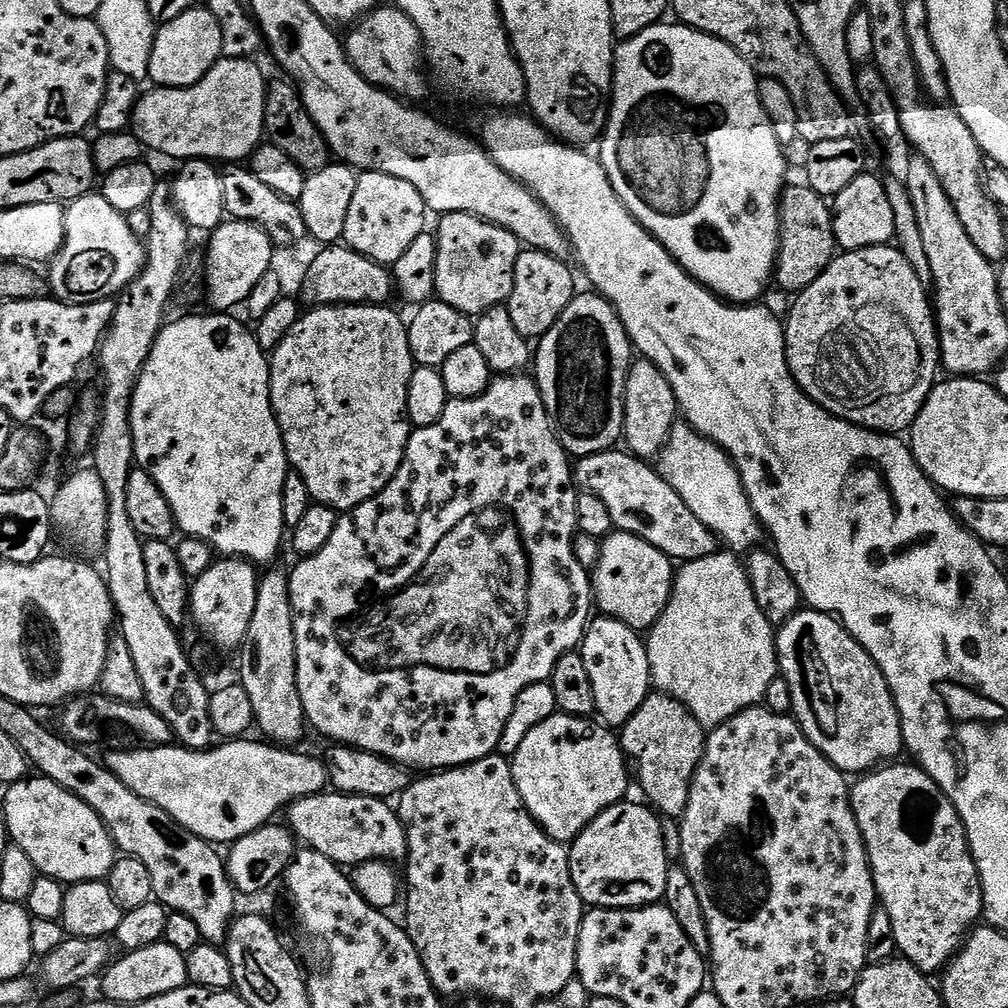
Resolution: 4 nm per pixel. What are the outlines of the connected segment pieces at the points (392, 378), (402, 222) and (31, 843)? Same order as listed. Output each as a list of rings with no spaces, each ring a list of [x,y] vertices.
[[[338,304],[335,306],[316,306],[306,311],[289,331],[276,351],[271,353],[270,367],[272,369],[272,409],[284,439],[284,449],[288,455],[288,463],[297,474],[306,482],[306,490],[310,490],[313,501],[325,504],[328,508],[335,508],[337,513],[347,514],[362,502],[374,498],[389,484],[402,466],[402,458],[406,454],[410,425],[408,423],[408,387],[412,377],[414,361],[408,330],[405,321],[400,321],[396,312],[391,312],[391,307],[378,304]]]
[[[360,172],[356,178],[354,199],[350,202],[350,214],[346,214],[346,230],[343,243],[358,254],[374,262],[391,266],[406,254],[410,242],[426,230],[426,209],[422,194],[398,178],[381,172]]]
[[[25,778],[17,784],[7,785],[4,796],[2,818],[8,827],[11,843],[17,844],[34,862],[37,873],[59,880],[65,886],[81,884],[87,880],[104,880],[118,859],[118,849],[112,842],[108,827],[100,821],[100,815],[86,802],[79,800],[73,792],[58,786],[53,780]]]

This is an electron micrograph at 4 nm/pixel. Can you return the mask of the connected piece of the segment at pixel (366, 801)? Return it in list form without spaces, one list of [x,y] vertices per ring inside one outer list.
[[[325,790],[317,796],[293,800],[286,808],[287,814],[286,824],[292,834],[318,854],[326,854],[326,858],[330,858],[338,865],[355,866],[371,860],[397,862],[396,860],[403,861],[408,855],[404,823],[400,820],[399,811],[387,800],[379,800],[373,796],[345,796],[343,792]]]

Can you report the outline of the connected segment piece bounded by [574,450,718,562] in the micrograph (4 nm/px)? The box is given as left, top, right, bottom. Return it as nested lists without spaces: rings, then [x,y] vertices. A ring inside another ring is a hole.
[[[609,450],[593,456],[581,456],[574,464],[574,480],[583,491],[602,498],[606,510],[610,510],[613,525],[619,531],[629,532],[662,550],[674,562],[701,560],[717,555],[718,539],[682,502],[682,498],[660,475],[651,463],[632,455],[627,450]]]

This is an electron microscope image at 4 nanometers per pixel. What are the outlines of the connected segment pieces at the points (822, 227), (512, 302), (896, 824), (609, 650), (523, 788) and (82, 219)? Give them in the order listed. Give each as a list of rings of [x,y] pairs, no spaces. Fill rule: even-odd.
[[[799,182],[793,186],[785,187],[780,194],[780,249],[776,254],[776,270],[774,273],[775,287],[784,292],[799,294],[806,291],[819,276],[827,270],[830,262],[838,255],[838,245],[834,234],[832,209],[825,197],[816,193],[807,183]]]
[[[535,250],[521,251],[518,262],[514,266],[514,290],[506,302],[510,310],[510,318],[518,334],[529,338],[545,336],[558,322],[562,310],[570,306],[573,296],[577,295],[576,280],[565,261],[559,256],[551,256]]]
[[[888,762],[867,774],[861,775],[857,784],[853,783],[850,788],[852,809],[856,815],[856,821],[860,827],[860,833],[864,836],[864,844],[868,847],[868,861],[872,867],[872,880],[876,883],[876,894],[879,903],[890,914],[890,922],[894,926],[894,938],[896,939],[896,952],[901,957],[919,968],[925,974],[939,973],[947,965],[948,961],[960,951],[961,944],[966,937],[977,927],[984,911],[984,891],[980,885],[980,875],[976,869],[976,863],[972,852],[968,848],[968,835],[960,821],[958,810],[950,802],[950,798],[941,788],[934,783],[924,769],[915,763],[900,764],[901,762]]]
[[[600,614],[589,623],[578,651],[590,674],[599,719],[608,726],[624,725],[654,688],[645,637],[613,616]]]
[[[563,714],[546,718],[546,722],[538,722],[538,726],[534,726],[530,734],[526,734],[522,746],[518,746],[518,750],[510,757],[512,777],[526,810],[552,840],[575,840],[584,827],[594,822],[598,814],[602,814],[602,810],[621,803],[629,795],[630,768],[626,763],[624,750],[620,747],[617,733],[609,730],[603,723],[591,724],[592,722],[582,716]]]
[[[89,194],[71,201],[64,209],[65,242],[61,250],[51,261],[46,279],[51,295],[64,304],[93,304],[99,300],[110,300],[119,297],[144,268],[146,244],[130,230],[125,213],[114,210],[106,202],[103,194]]]

